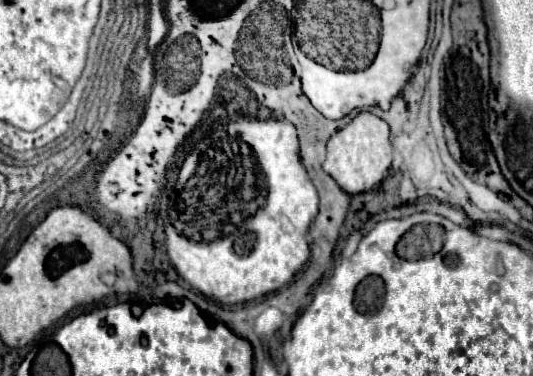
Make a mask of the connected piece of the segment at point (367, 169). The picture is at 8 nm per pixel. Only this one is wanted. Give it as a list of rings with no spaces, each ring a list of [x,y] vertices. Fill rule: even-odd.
[[[360,112],[346,128],[338,130],[330,138],[328,156],[324,160],[324,172],[328,172],[346,194],[354,196],[378,186],[388,176],[390,164],[392,144],[388,124],[370,112]]]

